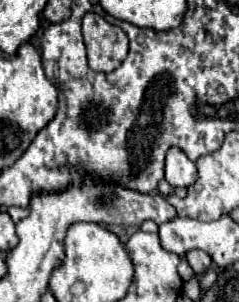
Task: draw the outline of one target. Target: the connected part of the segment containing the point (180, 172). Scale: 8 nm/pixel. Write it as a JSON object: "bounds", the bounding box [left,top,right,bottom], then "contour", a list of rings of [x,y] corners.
{"bounds":[166,147,196,187],"contour":[[[170,147],[166,153],[166,181],[172,187],[190,187],[196,181],[196,165],[180,147]]]}

